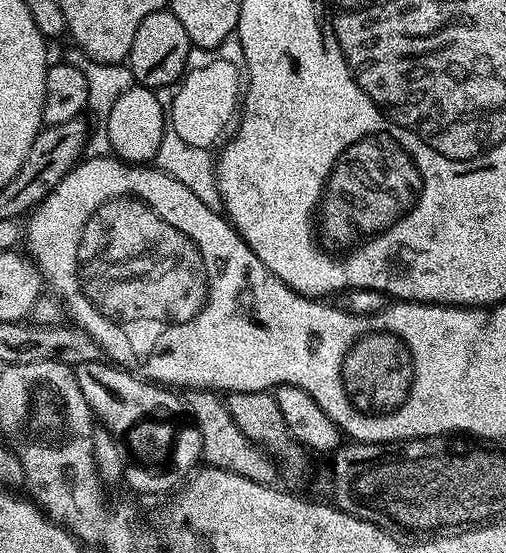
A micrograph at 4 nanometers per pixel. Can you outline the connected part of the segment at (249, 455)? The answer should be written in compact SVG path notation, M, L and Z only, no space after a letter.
M197 388L188 391L185 396L188 412L195 418L197 430L201 430L202 459L210 467L229 470L233 474L241 474L241 478L249 478L253 482L274 485L277 465L259 445L241 434L237 422L229 414L224 397L214 390Z

